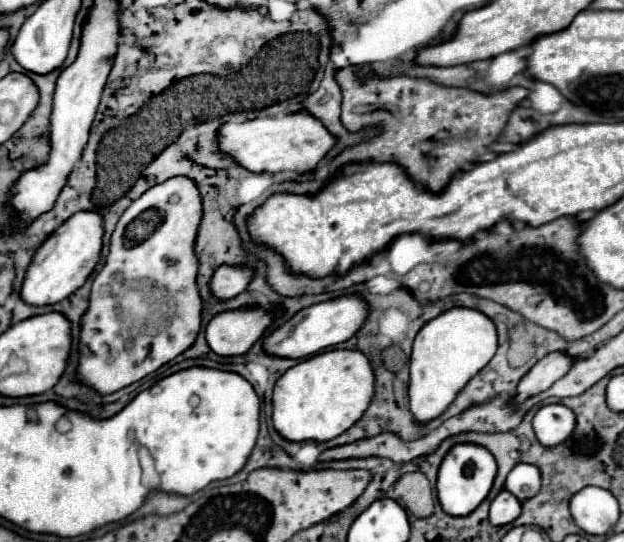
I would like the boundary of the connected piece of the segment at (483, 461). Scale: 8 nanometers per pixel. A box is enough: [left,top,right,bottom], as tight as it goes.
[437,444,497,516]

